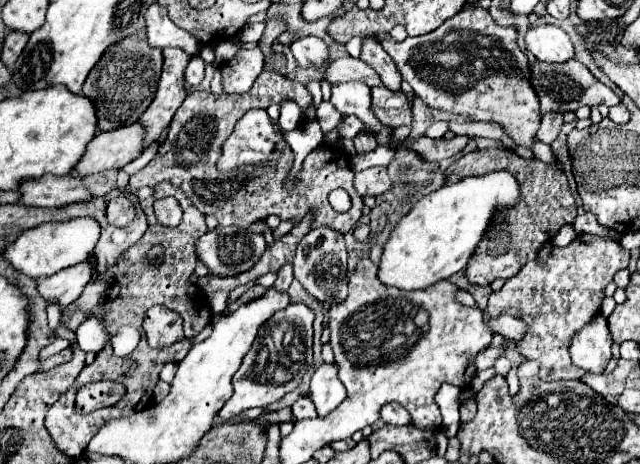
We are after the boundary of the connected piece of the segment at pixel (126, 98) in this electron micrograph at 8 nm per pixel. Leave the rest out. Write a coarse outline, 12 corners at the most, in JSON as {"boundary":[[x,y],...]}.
{"boundary":[[143,34],[111,46],[83,84],[99,130],[141,118],[161,50]]}

